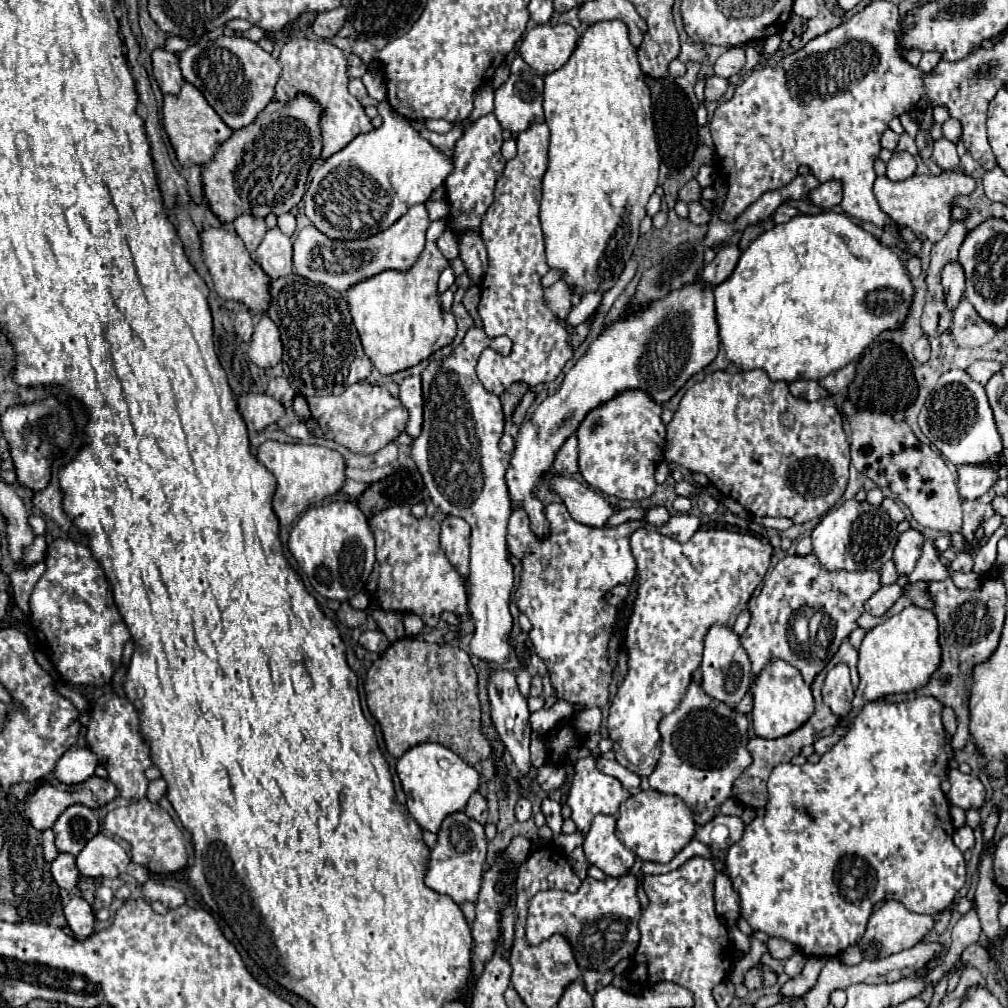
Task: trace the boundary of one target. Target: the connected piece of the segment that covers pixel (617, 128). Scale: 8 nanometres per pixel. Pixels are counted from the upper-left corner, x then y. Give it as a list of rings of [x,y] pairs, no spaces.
[[[619,20],[597,22],[597,24],[589,26],[583,32],[583,36],[579,38],[577,48],[571,54],[571,58],[567,60],[567,64],[545,76],[545,94],[543,96],[545,96],[545,102],[543,102],[545,122],[551,128],[551,144],[549,144],[549,152],[547,152],[549,166],[543,176],[543,200],[541,200],[541,228],[543,228],[543,236],[545,236],[547,264],[549,264],[549,268],[563,272],[563,282],[567,282],[567,286],[571,288],[573,294],[583,296],[587,292],[597,292],[597,290],[607,292],[615,286],[621,270],[625,268],[625,264],[629,262],[629,258],[633,254],[633,248],[639,238],[639,222],[645,218],[645,204],[647,204],[649,196],[655,192],[657,178],[659,178],[659,162],[661,162],[657,140],[655,140],[655,128],[653,128],[651,92],[645,84],[643,72],[637,62],[637,48],[631,46],[631,42],[629,42],[627,26]]]

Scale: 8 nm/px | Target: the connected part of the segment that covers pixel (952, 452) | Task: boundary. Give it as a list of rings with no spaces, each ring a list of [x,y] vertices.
[[[953,369],[937,382],[937,394],[931,394],[919,412],[919,428],[937,446],[937,450],[955,466],[999,462],[999,478],[1007,476],[1007,456],[997,434],[993,412],[989,408],[985,388],[971,380],[967,372]]]

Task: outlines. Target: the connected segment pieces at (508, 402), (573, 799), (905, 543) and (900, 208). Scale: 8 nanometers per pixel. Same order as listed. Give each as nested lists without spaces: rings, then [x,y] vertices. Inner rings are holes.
[[[515,382],[511,384],[499,398],[501,398],[501,404],[503,404],[503,410],[505,410],[505,416],[511,418],[515,406],[519,404],[519,400],[523,398],[523,394],[529,390],[529,386],[525,382]]]
[[[591,756],[583,758],[575,764],[575,776],[573,776],[573,782],[571,782],[571,790],[567,794],[567,806],[571,808],[571,818],[577,824],[579,832],[587,834],[595,814],[617,814],[619,804],[627,796],[629,796],[629,792],[621,786],[621,782],[617,778],[611,778],[611,776],[599,772],[597,766],[595,766],[595,760]]]
[[[907,530],[899,536],[897,546],[893,550],[893,564],[899,572],[899,576],[909,576],[911,570],[915,568],[919,554],[921,554],[921,546],[923,546],[923,534],[917,530]]]
[[[943,172],[941,176],[911,176],[901,182],[891,182],[887,176],[877,176],[873,194],[885,214],[889,214],[899,226],[911,228],[931,244],[939,242],[951,226],[951,202],[961,194],[971,194],[975,180],[963,172]]]

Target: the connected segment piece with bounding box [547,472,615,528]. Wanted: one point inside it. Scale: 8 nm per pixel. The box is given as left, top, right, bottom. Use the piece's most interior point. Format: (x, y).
(586, 506)

